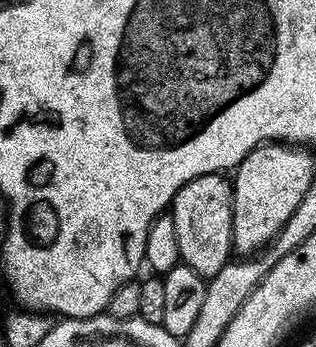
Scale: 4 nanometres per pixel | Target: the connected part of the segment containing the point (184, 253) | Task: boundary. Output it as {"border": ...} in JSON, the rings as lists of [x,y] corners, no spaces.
{"border":[[[220,173],[189,178],[175,195],[170,214],[178,234],[180,263],[205,277],[217,275],[233,254],[231,182]]]}

